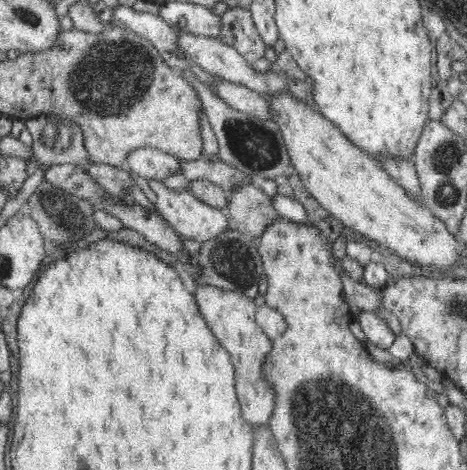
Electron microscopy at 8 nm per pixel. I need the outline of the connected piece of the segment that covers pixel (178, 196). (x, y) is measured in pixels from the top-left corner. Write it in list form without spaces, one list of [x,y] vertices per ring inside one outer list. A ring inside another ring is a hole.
[[[148,179],[147,183],[158,198],[155,204],[156,210],[166,219],[168,225],[172,226],[172,229],[182,237],[196,239],[200,243],[212,240],[212,236],[228,230],[228,219],[222,214],[221,210],[196,199],[190,191],[176,192],[176,190],[166,187],[164,181]]]

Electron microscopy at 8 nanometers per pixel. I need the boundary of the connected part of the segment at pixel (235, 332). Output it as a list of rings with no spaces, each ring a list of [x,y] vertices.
[[[196,285],[193,296],[201,318],[209,326],[209,330],[222,348],[229,352],[235,372],[235,391],[244,420],[253,426],[268,425],[269,416],[275,405],[275,392],[263,380],[263,375],[260,375],[260,364],[263,363],[267,352],[272,350],[272,341],[256,324],[257,306],[254,298],[240,290],[232,291],[212,285]]]

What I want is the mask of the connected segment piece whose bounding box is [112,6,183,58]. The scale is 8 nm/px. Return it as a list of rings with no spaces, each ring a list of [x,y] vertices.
[[[118,6],[112,9],[112,16],[117,26],[128,28],[142,38],[148,39],[161,54],[167,51],[176,54],[178,58],[183,57],[178,47],[176,30],[170,27],[160,15],[135,11],[128,6]]]

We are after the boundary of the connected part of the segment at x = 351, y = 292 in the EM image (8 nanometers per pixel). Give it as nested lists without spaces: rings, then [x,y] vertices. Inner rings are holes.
[[[337,262],[337,270],[342,277],[343,296],[352,313],[360,311],[374,311],[382,307],[382,295],[380,289],[365,285],[364,282],[354,281]]]

